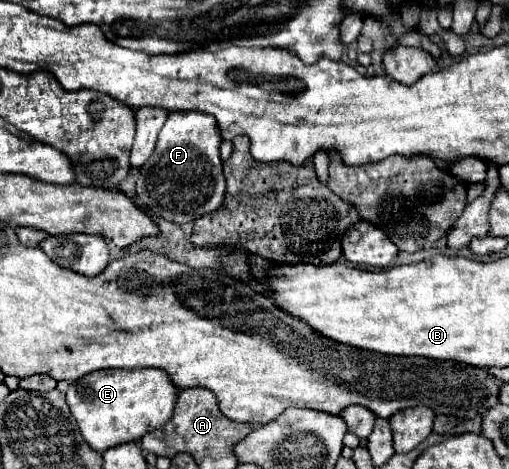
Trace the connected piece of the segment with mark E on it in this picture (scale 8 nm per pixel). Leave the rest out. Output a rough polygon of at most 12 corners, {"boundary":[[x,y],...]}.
{"boundary":[[105,369],[71,383],[87,445],[139,441],[173,415],[161,369]]}

